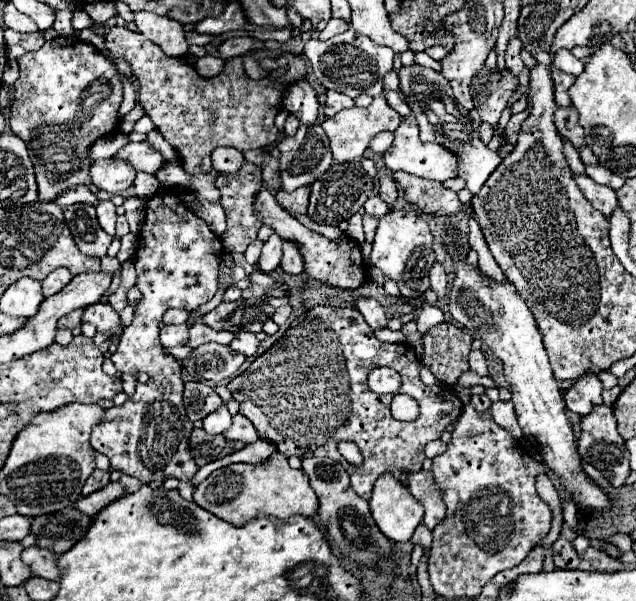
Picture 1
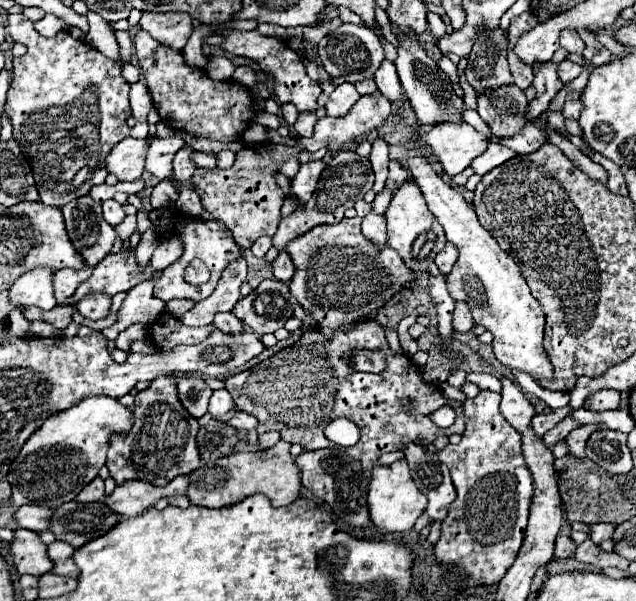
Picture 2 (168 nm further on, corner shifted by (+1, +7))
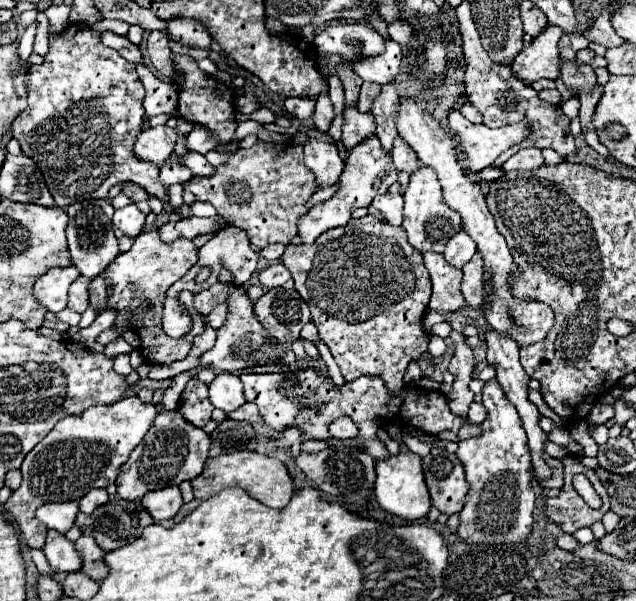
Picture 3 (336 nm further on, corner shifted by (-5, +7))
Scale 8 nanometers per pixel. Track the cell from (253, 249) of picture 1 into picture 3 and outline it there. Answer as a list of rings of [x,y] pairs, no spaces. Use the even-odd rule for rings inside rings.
[[[273,243],[273,245],[265,247],[265,249],[261,249],[261,255],[263,255],[267,261],[279,261],[281,255],[283,255],[283,251],[285,251],[285,247],[283,247],[281,243]]]

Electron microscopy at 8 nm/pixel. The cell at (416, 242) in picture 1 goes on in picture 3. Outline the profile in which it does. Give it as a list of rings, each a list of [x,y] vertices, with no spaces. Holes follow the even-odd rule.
[[[419,167],[417,173],[411,175],[411,181],[409,181],[403,197],[405,197],[403,227],[409,235],[409,243],[419,251],[443,253],[447,239],[461,231],[461,215],[445,205],[445,201],[441,197],[441,185],[439,185],[433,169]]]

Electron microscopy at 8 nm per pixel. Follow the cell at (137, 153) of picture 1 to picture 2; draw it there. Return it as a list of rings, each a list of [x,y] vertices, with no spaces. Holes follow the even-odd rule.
[[[155,137],[151,139],[151,145],[147,149],[147,161],[145,161],[145,169],[155,175],[159,181],[163,179],[171,179],[173,187],[177,191],[181,191],[181,183],[177,179],[173,179],[173,157],[175,153],[185,145],[185,141],[181,137],[169,137],[169,139],[161,139]]]

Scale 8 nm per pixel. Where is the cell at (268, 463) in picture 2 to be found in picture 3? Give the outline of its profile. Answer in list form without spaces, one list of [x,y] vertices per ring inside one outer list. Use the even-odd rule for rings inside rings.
[[[247,449],[222,452],[217,457],[209,457],[203,473],[199,477],[195,477],[191,481],[191,485],[195,491],[195,499],[201,499],[201,501],[213,497],[215,493],[219,493],[225,487],[241,487],[241,489],[247,489],[247,493],[253,499],[265,503],[267,507],[275,507],[275,509],[285,507],[295,493],[293,481],[289,477],[285,465],[279,459],[273,459],[273,457],[267,457],[267,455]]]

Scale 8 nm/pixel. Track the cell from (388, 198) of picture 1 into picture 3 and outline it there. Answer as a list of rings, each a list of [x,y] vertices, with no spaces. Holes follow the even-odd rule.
[[[397,137],[397,141],[393,143],[391,155],[393,155],[393,161],[399,171],[407,171],[407,173],[417,171],[417,167],[419,167],[417,155],[413,153],[413,149],[409,145],[405,145],[405,141],[401,141],[401,137]]]

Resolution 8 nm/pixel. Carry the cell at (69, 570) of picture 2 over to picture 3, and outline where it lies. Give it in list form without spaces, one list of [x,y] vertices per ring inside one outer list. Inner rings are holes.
[[[83,535],[81,539],[77,539],[75,547],[83,557],[83,573],[87,573],[95,581],[101,581],[109,575],[109,567],[105,565],[105,551],[93,541],[93,537]]]

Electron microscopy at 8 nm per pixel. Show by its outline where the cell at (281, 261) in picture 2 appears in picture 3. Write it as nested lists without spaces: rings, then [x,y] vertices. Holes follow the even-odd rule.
[[[273,263],[269,265],[267,269],[263,269],[259,273],[259,283],[267,289],[273,289],[273,287],[283,287],[287,281],[291,279],[291,273],[285,269],[285,265],[281,263]]]

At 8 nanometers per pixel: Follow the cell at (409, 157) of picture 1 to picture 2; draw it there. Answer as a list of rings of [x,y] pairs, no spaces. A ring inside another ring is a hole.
[[[441,123],[435,125],[429,133],[417,137],[419,143],[425,143],[431,153],[437,157],[445,175],[453,177],[461,173],[469,163],[485,151],[487,139],[481,137],[471,125],[461,123]]]

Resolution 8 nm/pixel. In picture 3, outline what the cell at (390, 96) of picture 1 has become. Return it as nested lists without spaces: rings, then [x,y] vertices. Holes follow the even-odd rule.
[[[387,39],[385,41],[385,53],[381,53],[381,57],[369,57],[369,59],[365,57],[365,61],[353,61],[353,65],[349,65],[349,67],[363,81],[387,85],[399,73],[401,61],[403,61],[401,47],[393,39]]]

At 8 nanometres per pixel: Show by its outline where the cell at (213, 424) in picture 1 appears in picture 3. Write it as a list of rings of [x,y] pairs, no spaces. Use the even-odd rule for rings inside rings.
[[[219,373],[209,385],[209,399],[213,407],[223,409],[225,413],[239,409],[241,405],[245,405],[241,379],[231,373]]]

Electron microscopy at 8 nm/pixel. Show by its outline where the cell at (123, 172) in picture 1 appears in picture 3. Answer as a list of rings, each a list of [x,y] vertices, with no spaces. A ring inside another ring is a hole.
[[[167,125],[149,127],[137,137],[135,155],[143,161],[163,165],[173,155],[175,143],[177,143],[177,131],[175,129],[171,129]]]

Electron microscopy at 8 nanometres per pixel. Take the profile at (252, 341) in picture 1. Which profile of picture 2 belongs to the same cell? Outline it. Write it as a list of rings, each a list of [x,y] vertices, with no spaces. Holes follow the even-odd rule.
[[[217,313],[215,319],[213,319],[213,323],[215,323],[215,327],[219,327],[223,333],[235,335],[235,333],[243,333],[243,331],[245,331],[243,323],[241,323],[233,313]]]

